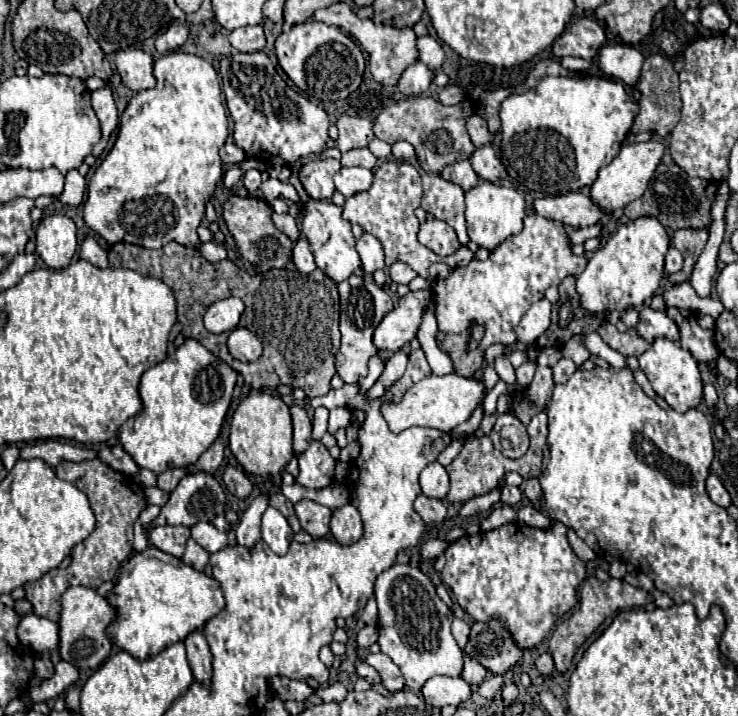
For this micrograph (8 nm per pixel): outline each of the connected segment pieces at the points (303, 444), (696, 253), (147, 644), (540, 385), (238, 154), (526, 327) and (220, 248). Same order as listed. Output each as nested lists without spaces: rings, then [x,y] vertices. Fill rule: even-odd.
[[[292,405],[290,415],[292,415],[292,425],[294,425],[294,453],[300,455],[310,445],[312,423],[310,423],[310,417],[308,417],[306,409],[300,407],[300,405]]]
[[[680,229],[674,233],[674,239],[672,239],[672,245],[682,251],[684,255],[684,267],[680,273],[674,273],[668,277],[670,283],[678,285],[678,283],[684,283],[690,279],[690,273],[692,273],[692,267],[694,263],[698,261],[704,245],[708,241],[708,229]]]
[[[156,547],[134,553],[118,575],[114,591],[108,595],[118,617],[108,627],[110,639],[138,661],[146,661],[176,641],[184,641],[188,633],[202,631],[206,621],[224,609],[220,583],[206,573],[184,565]]]
[[[542,365],[536,367],[536,375],[534,375],[534,379],[526,391],[528,401],[532,401],[540,409],[544,409],[552,397],[552,389],[554,389],[554,381],[552,381],[550,367],[542,367]]]
[[[232,141],[224,143],[222,149],[220,149],[220,159],[226,163],[226,165],[236,165],[236,163],[242,163],[246,159],[246,153],[236,147]]]
[[[540,299],[530,305],[530,309],[520,319],[520,325],[516,327],[518,341],[524,345],[536,343],[536,339],[550,327],[550,311],[552,305],[548,299]]]
[[[213,240],[202,243],[202,245],[200,245],[200,253],[202,253],[202,257],[208,259],[210,263],[216,263],[216,261],[226,259],[226,249],[224,249],[224,245]]]

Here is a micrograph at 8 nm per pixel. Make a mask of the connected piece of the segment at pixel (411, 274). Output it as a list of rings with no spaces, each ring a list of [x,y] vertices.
[[[396,263],[396,265],[390,269],[390,273],[392,273],[392,279],[394,279],[396,283],[402,283],[402,285],[408,285],[408,283],[416,277],[416,271],[414,271],[410,265],[404,265],[404,263]]]

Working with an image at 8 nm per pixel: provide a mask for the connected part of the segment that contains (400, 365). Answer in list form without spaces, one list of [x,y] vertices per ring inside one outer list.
[[[396,351],[392,357],[388,357],[386,367],[384,367],[384,373],[382,373],[382,377],[374,383],[374,387],[368,391],[368,397],[370,397],[370,399],[380,397],[386,387],[390,387],[394,381],[398,381],[398,379],[404,375],[406,363],[408,363],[408,355],[406,355],[404,351]]]

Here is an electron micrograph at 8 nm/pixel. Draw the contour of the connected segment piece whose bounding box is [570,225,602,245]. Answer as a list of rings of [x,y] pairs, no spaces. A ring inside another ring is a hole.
[[[592,225],[592,227],[576,229],[576,231],[572,231],[572,233],[570,233],[570,241],[572,241],[572,245],[576,245],[576,243],[584,243],[584,241],[586,241],[586,239],[590,239],[590,237],[598,237],[598,235],[600,235],[600,231],[602,231],[602,227],[600,227],[600,225]]]

